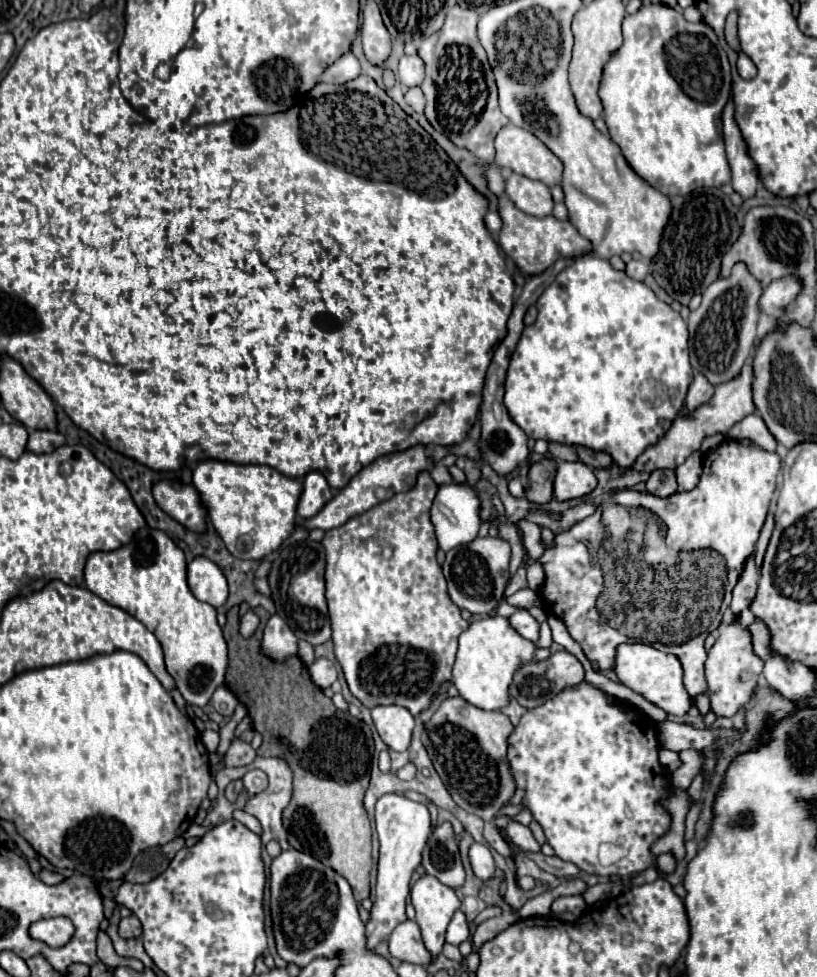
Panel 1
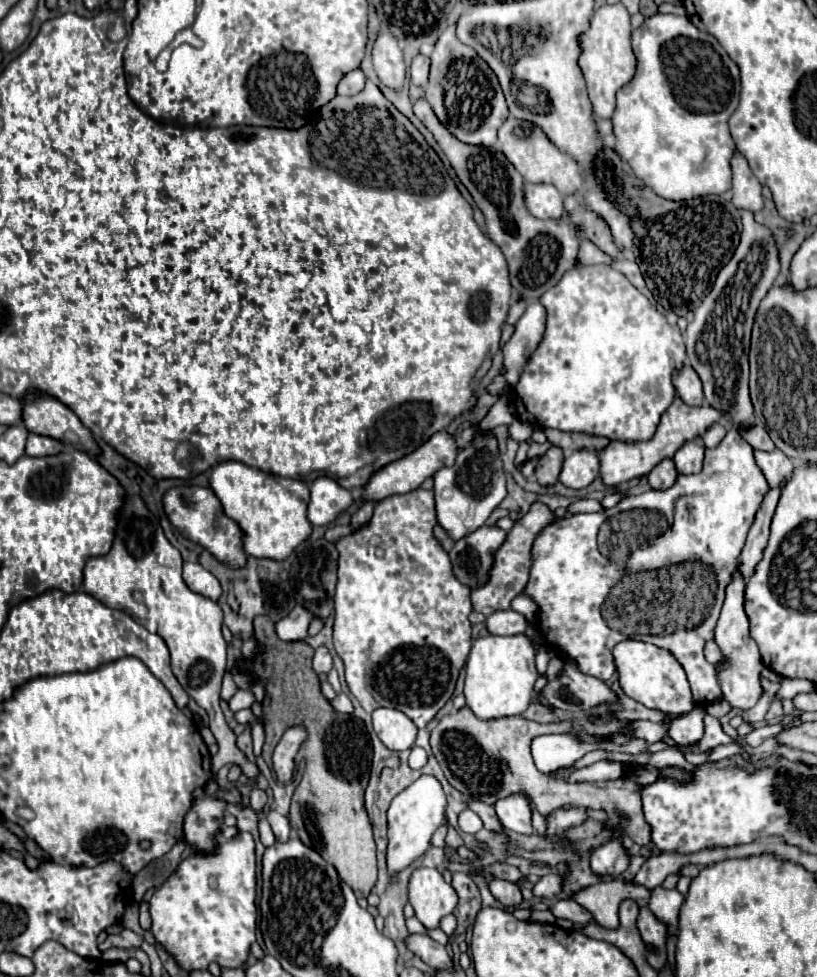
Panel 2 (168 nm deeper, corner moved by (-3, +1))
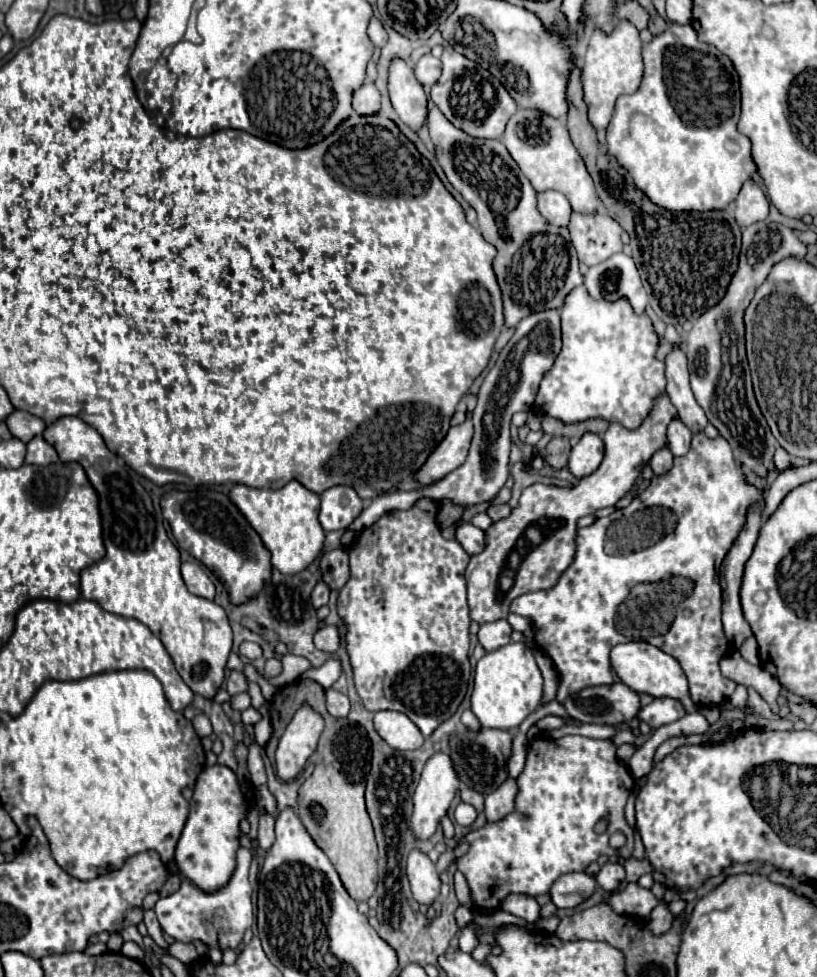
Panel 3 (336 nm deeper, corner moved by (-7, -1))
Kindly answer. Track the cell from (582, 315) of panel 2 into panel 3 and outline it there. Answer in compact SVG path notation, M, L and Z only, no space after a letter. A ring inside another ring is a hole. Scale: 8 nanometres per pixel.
M585 286L575 288L565 298L559 314L563 348L553 368L545 374L533 408L567 424L583 422L589 418L605 418L607 422L619 422L625 428L637 428L651 412L655 396L665 392L665 364L655 358L655 352L659 348L659 336L655 334L649 316L637 316L627 300L595 300L587 294Z

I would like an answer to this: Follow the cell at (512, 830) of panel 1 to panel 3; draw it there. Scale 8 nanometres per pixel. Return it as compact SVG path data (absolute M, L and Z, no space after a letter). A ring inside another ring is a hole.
M507 778L495 792L489 792L485 796L485 816L487 820L495 822L503 816L507 816L515 804L515 794L517 794L517 784L515 784L515 778Z

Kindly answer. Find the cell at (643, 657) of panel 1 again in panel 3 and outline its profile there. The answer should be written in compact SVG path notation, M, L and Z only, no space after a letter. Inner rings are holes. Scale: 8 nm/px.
M625 642L625 644L617 644L611 650L611 668L613 672L617 672L617 676L621 678L623 684L627 684L631 690L639 692L639 694L651 694L653 698L661 698L661 696L669 696L669 698L677 698L683 702L687 712L695 712L697 706L691 702L689 696L689 686L687 686L687 678L679 666L679 662L665 654L663 650L647 644L647 642Z

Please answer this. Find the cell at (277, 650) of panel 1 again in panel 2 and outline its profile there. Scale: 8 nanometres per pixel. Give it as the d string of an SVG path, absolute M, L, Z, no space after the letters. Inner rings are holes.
M295 606L295 610L291 610L291 614L287 618L281 618L279 622L275 622L275 632L285 642L305 640L309 620L311 620L311 612L305 610L303 606Z

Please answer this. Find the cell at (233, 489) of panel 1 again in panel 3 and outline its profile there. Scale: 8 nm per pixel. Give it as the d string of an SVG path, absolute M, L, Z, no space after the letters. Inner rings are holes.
M291 480L279 490L261 490L249 488L243 484L235 484L229 498L241 510L241 514L249 520L255 532L261 536L263 544L271 552L273 568L283 574L299 574L303 572L323 550L325 532L317 520L319 514L319 496L297 480Z

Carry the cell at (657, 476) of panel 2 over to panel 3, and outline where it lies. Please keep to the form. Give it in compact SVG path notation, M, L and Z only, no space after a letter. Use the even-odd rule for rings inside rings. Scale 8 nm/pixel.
M665 446L665 448L661 448L659 452L655 452L655 456L651 456L651 460L649 460L649 466L653 468L653 472L655 472L657 476L665 474L665 472L673 466L673 456L671 456L671 450Z

